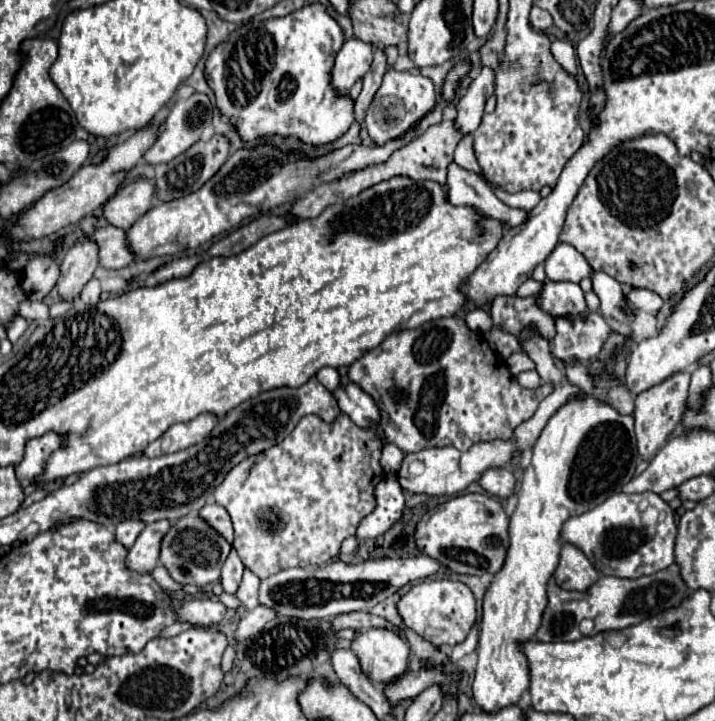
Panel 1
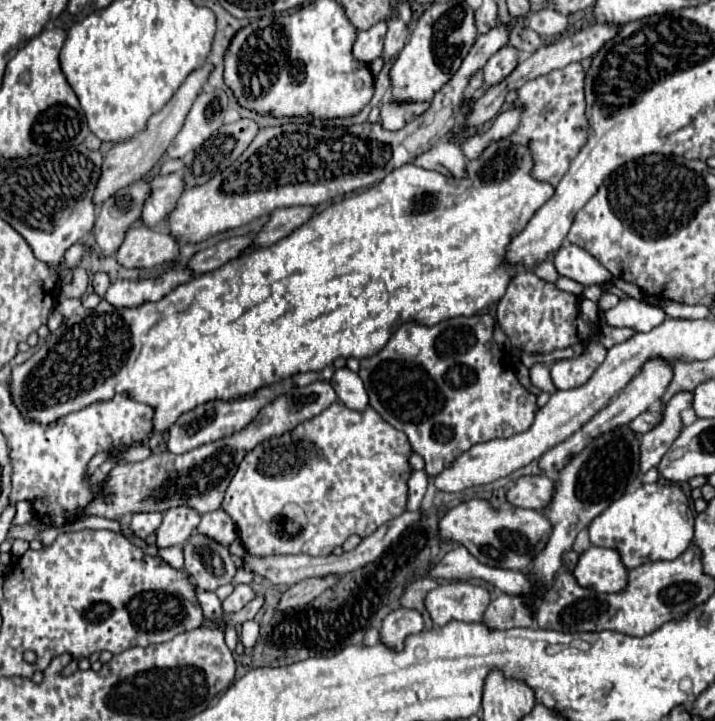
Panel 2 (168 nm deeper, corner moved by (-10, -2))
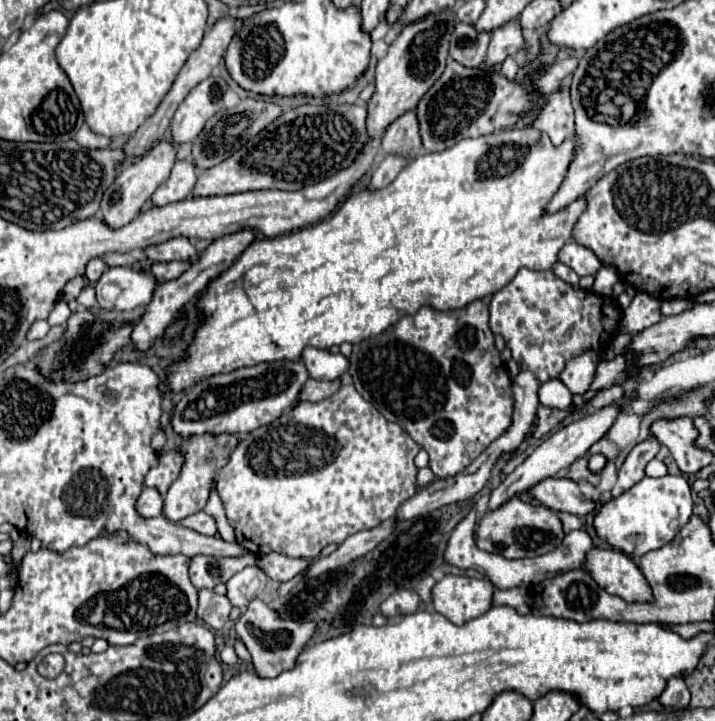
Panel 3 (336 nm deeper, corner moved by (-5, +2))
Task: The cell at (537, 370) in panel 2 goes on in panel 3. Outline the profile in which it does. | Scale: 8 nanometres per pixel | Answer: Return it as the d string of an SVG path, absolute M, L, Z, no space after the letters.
M547 380L539 386L539 402L549 408L569 408L571 392L561 380Z

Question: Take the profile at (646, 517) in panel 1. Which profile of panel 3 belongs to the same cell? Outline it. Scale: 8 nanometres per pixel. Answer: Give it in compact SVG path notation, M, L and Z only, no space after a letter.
M645 476L627 492L619 494L605 502L593 520L597 536L627 556L643 556L651 550L657 550L669 544L675 534L689 522L693 514L693 500L691 488L683 476L663 476L663 478L649 478Z

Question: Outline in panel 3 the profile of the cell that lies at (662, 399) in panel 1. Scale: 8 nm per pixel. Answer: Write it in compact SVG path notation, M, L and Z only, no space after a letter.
M649 436L647 440L633 446L633 450L627 454L627 458L619 470L619 478L613 486L613 496L629 490L633 484L637 484L645 476L645 466L649 460L653 460L657 456L659 446L661 444L655 436Z

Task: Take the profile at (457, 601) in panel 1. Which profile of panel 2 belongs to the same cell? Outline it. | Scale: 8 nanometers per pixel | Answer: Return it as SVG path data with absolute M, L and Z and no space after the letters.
M470 582L440 584L426 596L426 608L436 626L444 626L450 620L480 622L488 604L490 592Z

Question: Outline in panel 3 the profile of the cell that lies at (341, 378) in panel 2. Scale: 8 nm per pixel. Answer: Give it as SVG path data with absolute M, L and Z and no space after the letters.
M309 348L301 358L315 380L337 380L349 370L349 360L343 354L331 354L329 350Z

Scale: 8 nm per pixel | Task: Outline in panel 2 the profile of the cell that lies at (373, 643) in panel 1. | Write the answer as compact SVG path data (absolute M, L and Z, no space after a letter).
M398 608L392 610L380 628L380 640L386 642L388 646L400 650L404 644L404 638L410 634L418 634L422 632L424 622L422 622L422 614L418 610L410 610L410 608Z

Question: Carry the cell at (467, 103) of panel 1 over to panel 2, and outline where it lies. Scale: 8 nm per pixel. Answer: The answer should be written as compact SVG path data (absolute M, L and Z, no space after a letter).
M502 46L494 56L490 56L490 60L484 66L484 84L492 86L502 82L502 78L506 78L514 66L518 66L520 60L520 52L514 46Z

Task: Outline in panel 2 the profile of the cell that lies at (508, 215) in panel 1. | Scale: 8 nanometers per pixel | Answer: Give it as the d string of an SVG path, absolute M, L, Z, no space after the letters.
M448 140L436 142L430 150L422 152L416 160L416 166L422 166L426 170L436 170L446 176L462 178L464 176L464 166L466 166L466 156L462 154L460 146Z

